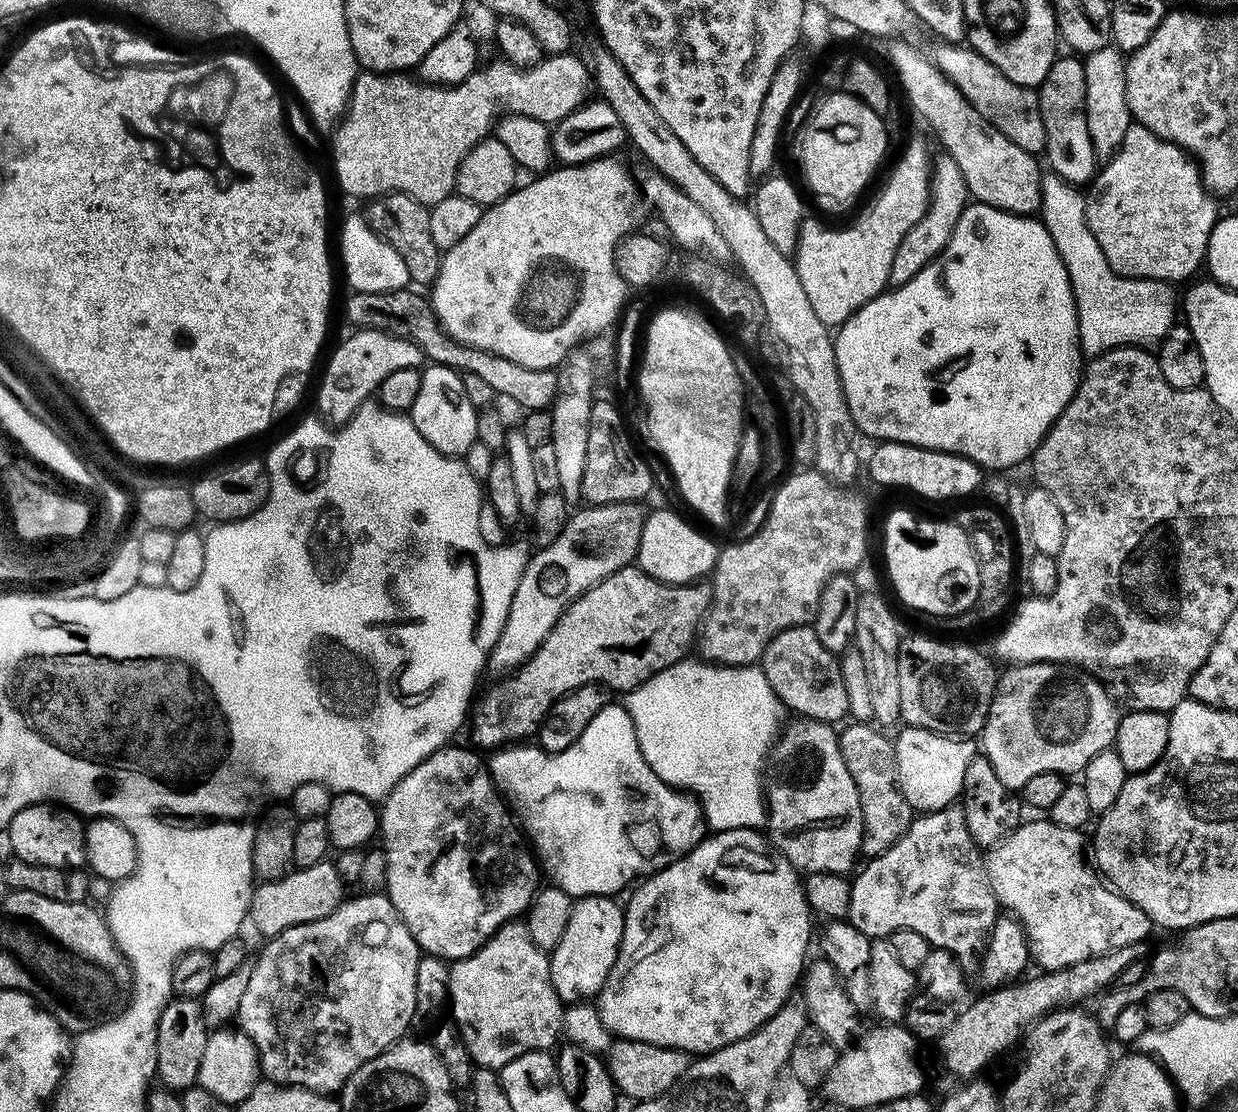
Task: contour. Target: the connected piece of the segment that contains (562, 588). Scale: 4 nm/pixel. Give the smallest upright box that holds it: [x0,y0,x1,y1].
[488,502,646,674]

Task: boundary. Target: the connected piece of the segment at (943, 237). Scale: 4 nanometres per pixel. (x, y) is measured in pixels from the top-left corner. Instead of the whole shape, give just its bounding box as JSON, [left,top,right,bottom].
[888,154,970,288]

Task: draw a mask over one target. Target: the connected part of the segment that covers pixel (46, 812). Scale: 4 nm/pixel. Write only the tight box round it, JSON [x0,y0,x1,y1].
[6,802,88,869]

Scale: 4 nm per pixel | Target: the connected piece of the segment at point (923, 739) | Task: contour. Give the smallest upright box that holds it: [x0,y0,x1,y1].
[894,726,978,814]

